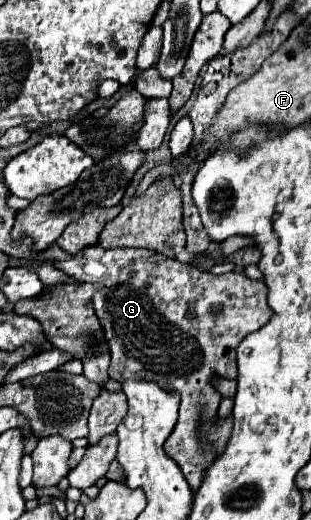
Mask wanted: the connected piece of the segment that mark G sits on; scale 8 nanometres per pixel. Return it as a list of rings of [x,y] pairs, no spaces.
[[[54,243],[48,247],[48,251],[40,255],[44,259],[54,261],[56,267],[62,269],[64,273],[80,281],[100,285],[100,291],[94,293],[92,305],[102,323],[104,337],[110,345],[110,355],[112,355],[110,379],[118,383],[124,383],[128,379],[156,381],[160,387],[164,387],[164,391],[172,391],[180,395],[178,423],[172,435],[166,439],[164,449],[178,463],[186,481],[196,491],[204,471],[216,459],[214,445],[204,443],[202,431],[200,431],[206,419],[216,417],[216,411],[222,399],[220,393],[212,387],[210,379],[212,375],[218,375],[224,379],[236,379],[236,345],[248,333],[264,327],[272,319],[274,311],[268,307],[266,285],[262,281],[252,281],[242,273],[212,275],[200,269],[194,269],[186,263],[180,263],[178,259],[156,257],[152,251],[144,251],[144,249],[102,249],[94,245],[84,249],[78,255],[70,255]]]

